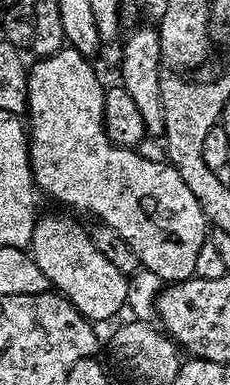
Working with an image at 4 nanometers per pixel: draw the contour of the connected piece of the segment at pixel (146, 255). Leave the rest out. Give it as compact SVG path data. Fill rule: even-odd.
M66 47L54 56L42 57L39 63L33 63L37 65L28 66L27 165L33 170L36 188L40 192L42 189L51 200L66 205L64 208L74 214L82 215L89 209L90 215L97 217L93 219L103 219L107 228L119 231L119 235L131 243L131 251L135 251L142 266L162 282L187 281L195 271L199 247L207 240L206 210L202 202L195 199L193 186L183 183L172 165L143 159L136 149L124 149L110 141L103 119L106 86L101 85L95 74L89 73L93 63L77 49Z

